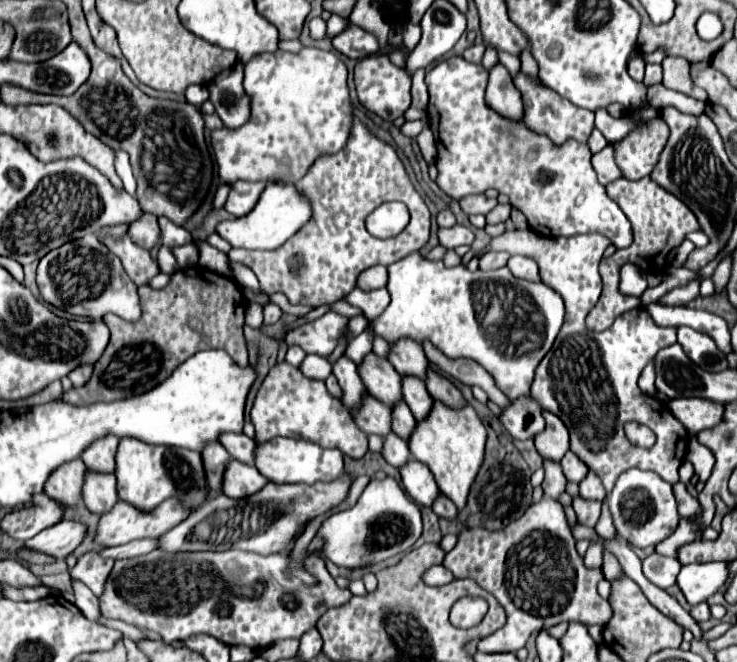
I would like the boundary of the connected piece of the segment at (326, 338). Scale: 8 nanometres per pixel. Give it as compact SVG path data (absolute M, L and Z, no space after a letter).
M328 312L314 322L302 324L302 326L286 332L284 340L288 346L298 344L306 354L330 356L338 344L338 338L342 336L342 332L346 328L346 322L348 322L346 316Z

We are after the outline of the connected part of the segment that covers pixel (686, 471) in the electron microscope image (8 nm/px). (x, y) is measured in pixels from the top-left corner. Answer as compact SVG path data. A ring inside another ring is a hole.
M685 460L680 468L679 468L679 480L686 485L687 490L689 493L694 496L698 497L698 492L696 491L694 485L691 484L690 480L694 475L694 468L688 460Z

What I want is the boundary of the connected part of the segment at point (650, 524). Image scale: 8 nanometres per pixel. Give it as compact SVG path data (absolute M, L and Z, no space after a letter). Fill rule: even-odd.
M630 468L630 472L622 472L622 476L618 476L616 480L614 490L608 496L608 504L616 532L634 548L656 546L658 542L666 540L680 522L672 484L666 484L656 472L646 472L640 468Z

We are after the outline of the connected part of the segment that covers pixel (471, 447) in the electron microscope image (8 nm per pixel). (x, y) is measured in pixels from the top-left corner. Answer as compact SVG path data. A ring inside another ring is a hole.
M434 400L430 416L418 422L414 436L408 440L410 456L430 468L440 492L444 492L458 508L464 508L470 484L482 466L484 444L486 428L470 404L466 404L466 408L446 408L446 404L438 404L438 400Z

